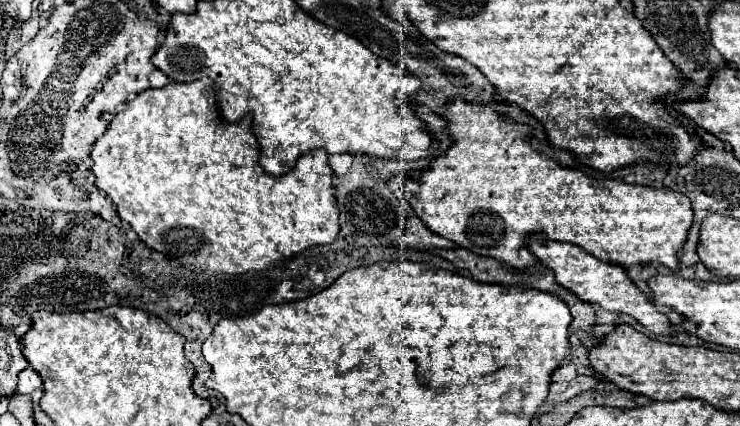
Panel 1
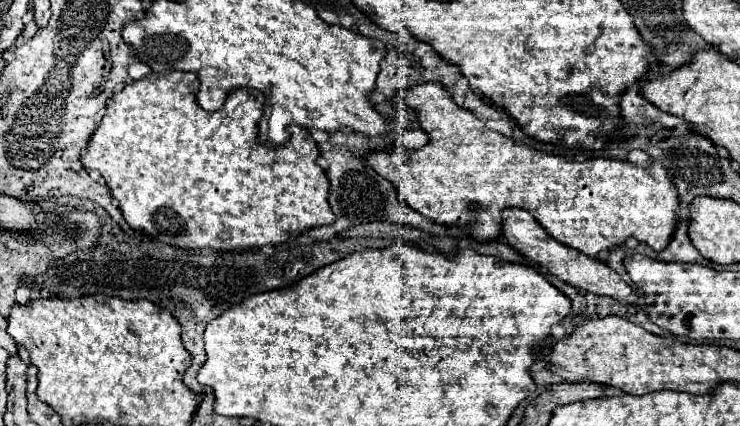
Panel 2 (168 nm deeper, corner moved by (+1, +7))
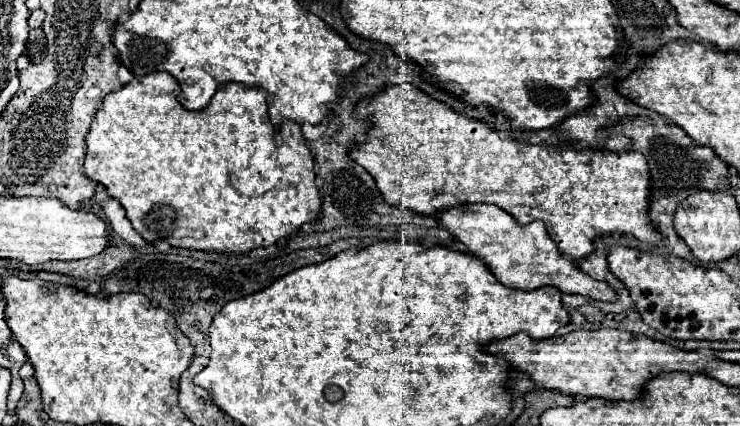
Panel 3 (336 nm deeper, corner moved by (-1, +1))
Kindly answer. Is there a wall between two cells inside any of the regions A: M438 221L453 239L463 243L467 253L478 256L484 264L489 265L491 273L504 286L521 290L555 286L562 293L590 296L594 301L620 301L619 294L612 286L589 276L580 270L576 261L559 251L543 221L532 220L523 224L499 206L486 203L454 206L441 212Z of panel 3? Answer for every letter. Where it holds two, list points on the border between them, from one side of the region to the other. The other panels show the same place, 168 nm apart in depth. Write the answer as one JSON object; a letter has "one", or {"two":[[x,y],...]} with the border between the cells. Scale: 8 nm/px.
{"A":"one"}

